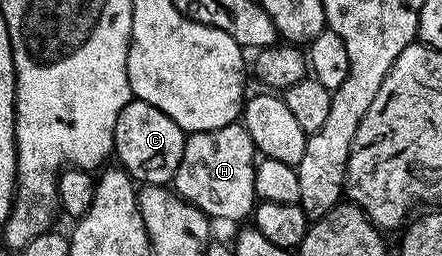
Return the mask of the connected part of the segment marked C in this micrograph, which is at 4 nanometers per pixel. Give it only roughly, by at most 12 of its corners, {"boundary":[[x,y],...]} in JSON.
{"boundary":[[132,99],[114,128],[117,164],[142,185],[169,186],[187,134]]}

